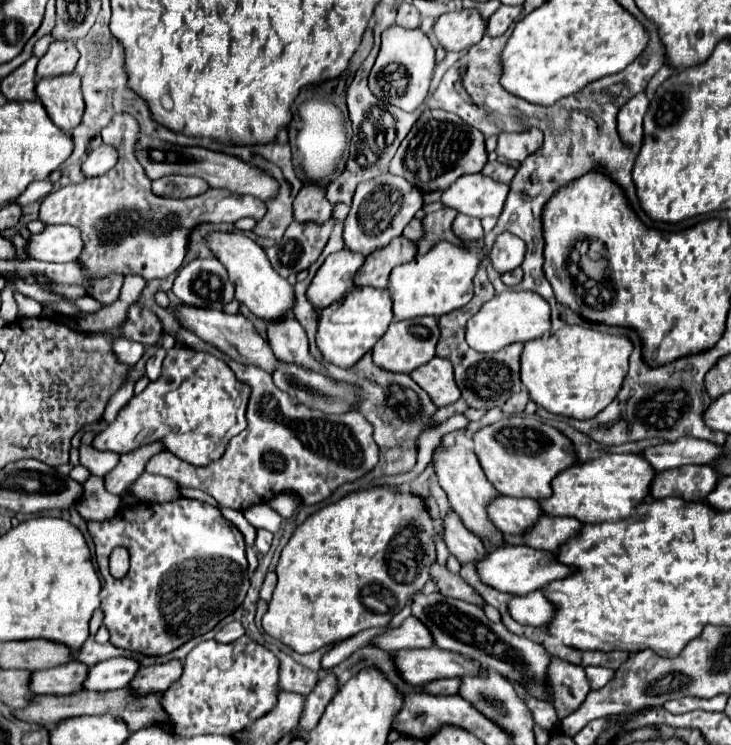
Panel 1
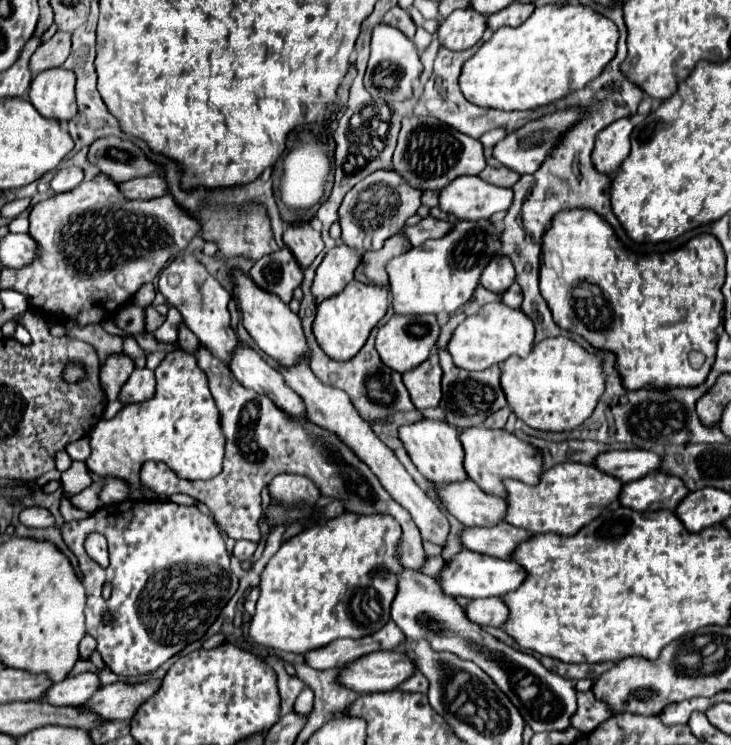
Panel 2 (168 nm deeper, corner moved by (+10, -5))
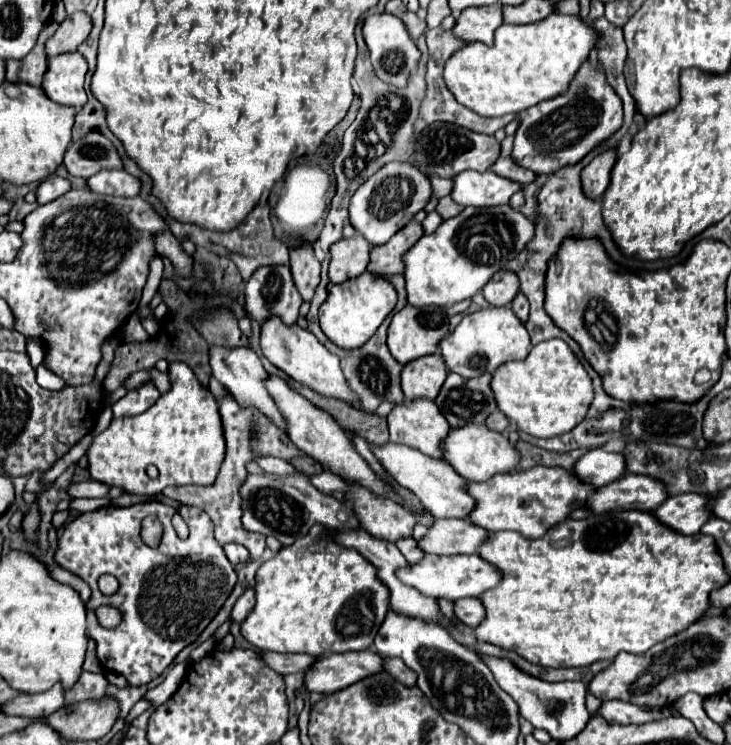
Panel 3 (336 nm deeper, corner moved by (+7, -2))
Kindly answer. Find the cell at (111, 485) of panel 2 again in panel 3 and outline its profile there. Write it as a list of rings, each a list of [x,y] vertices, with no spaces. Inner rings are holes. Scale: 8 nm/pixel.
[[[99,481],[71,483],[67,491],[69,491],[69,495],[73,499],[77,499],[77,497],[107,497],[109,495],[109,487],[107,485],[101,485]]]

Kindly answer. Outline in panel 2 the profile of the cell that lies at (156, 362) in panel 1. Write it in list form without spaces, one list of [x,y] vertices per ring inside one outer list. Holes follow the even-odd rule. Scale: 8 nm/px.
[[[142,368],[142,370],[132,372],[128,382],[122,386],[118,400],[122,404],[140,404],[144,400],[150,400],[154,392],[156,392],[154,372],[148,368]]]

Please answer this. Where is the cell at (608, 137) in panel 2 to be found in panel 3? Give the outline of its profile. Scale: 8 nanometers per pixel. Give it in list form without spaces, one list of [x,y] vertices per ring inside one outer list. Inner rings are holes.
[[[607,149],[601,155],[597,155],[581,173],[581,181],[583,181],[583,189],[587,195],[591,197],[601,197],[609,185],[609,175],[611,169],[615,165],[617,159],[617,151],[615,149]]]

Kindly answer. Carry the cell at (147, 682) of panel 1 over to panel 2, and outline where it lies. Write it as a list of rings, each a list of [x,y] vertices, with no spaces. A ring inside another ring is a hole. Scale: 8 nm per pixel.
[[[150,680],[144,684],[110,684],[98,688],[90,700],[86,700],[80,710],[88,710],[96,714],[102,722],[128,720],[134,716],[136,708],[144,704],[154,692],[160,688],[160,680]]]

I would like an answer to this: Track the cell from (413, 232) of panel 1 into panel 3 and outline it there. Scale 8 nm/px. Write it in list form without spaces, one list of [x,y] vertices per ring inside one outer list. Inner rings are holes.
[[[437,211],[427,213],[425,221],[421,223],[421,225],[423,225],[423,231],[425,231],[425,233],[433,233],[433,231],[435,231],[435,229],[441,225],[441,221],[443,221],[443,219],[441,219],[441,215],[439,215]]]

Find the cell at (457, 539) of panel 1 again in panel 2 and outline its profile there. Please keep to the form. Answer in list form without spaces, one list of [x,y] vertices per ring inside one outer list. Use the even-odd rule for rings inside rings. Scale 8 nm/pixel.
[[[298,364],[298,368],[280,368],[286,384],[298,392],[298,396],[304,400],[306,408],[308,408],[308,418],[318,424],[320,428],[336,434],[380,480],[380,484],[384,486],[384,490],[402,506],[410,512],[414,524],[418,526],[420,534],[424,540],[430,540],[438,546],[446,544],[450,526],[448,526],[448,518],[444,516],[444,512],[436,506],[434,500],[430,500],[426,496],[426,492],[412,480],[412,476],[404,470],[404,466],[398,462],[398,458],[394,456],[394,452],[376,438],[376,434],[372,432],[370,424],[366,424],[366,420],[362,420],[356,412],[356,408],[350,404],[350,398],[346,396],[346,392],[338,392],[338,388],[330,388],[326,384],[322,384],[318,378],[314,378],[314,374],[308,368],[310,364]]]

